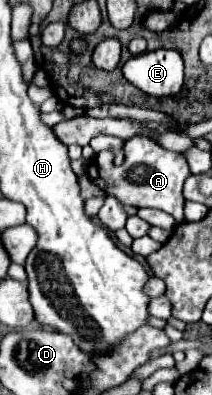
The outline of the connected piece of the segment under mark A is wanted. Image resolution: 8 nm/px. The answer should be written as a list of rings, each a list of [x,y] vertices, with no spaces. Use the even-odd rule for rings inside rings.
[[[133,136],[125,142],[125,162],[117,166],[113,162],[111,152],[99,152],[97,158],[91,160],[87,166],[87,176],[93,180],[101,190],[105,190],[109,196],[117,198],[121,204],[137,206],[137,208],[157,208],[167,214],[171,214],[177,222],[185,222],[183,216],[183,182],[187,176],[191,176],[187,160],[177,154],[161,148],[151,138],[145,136]]]

